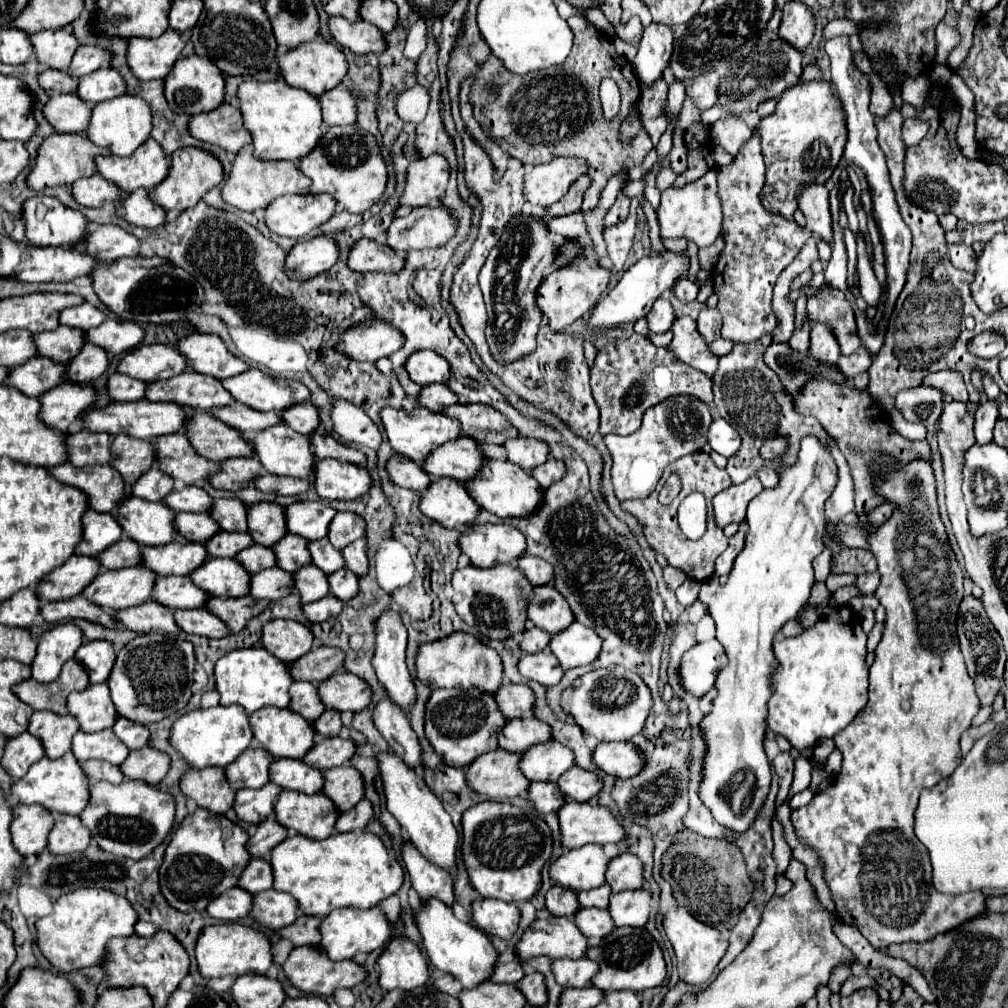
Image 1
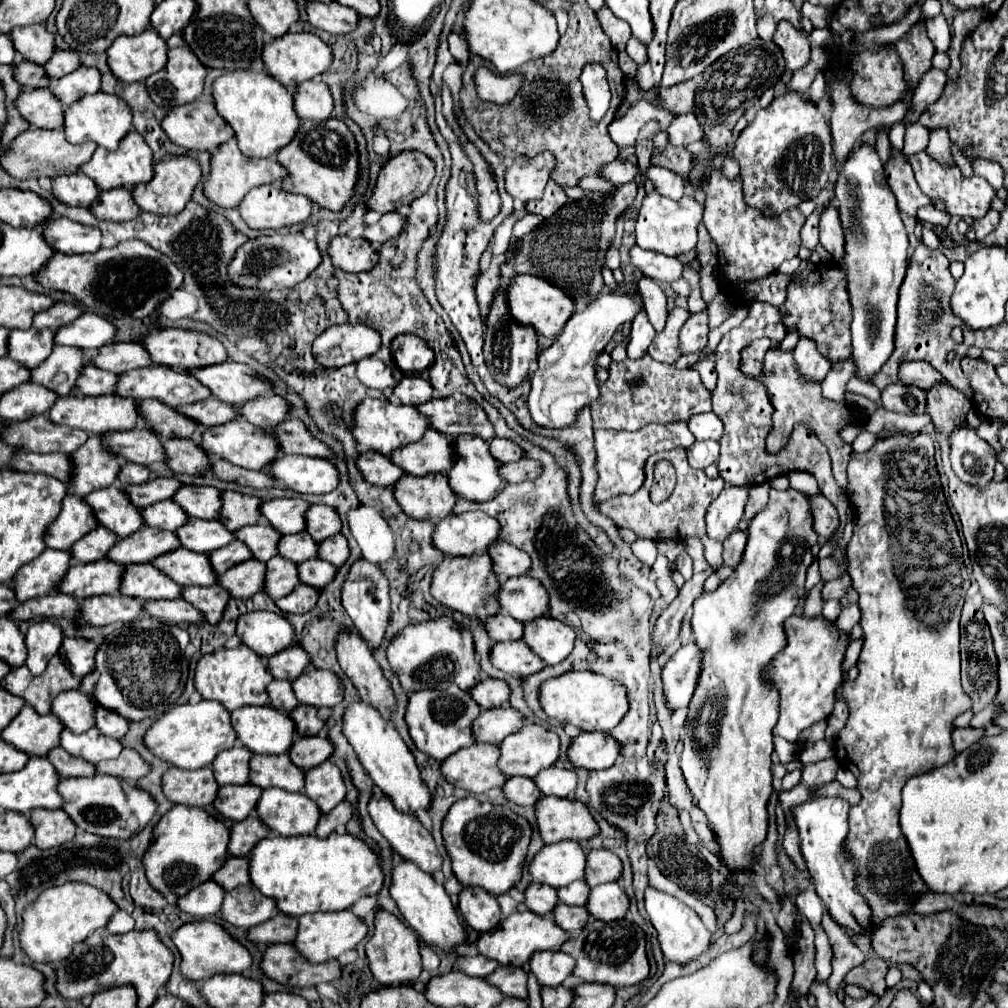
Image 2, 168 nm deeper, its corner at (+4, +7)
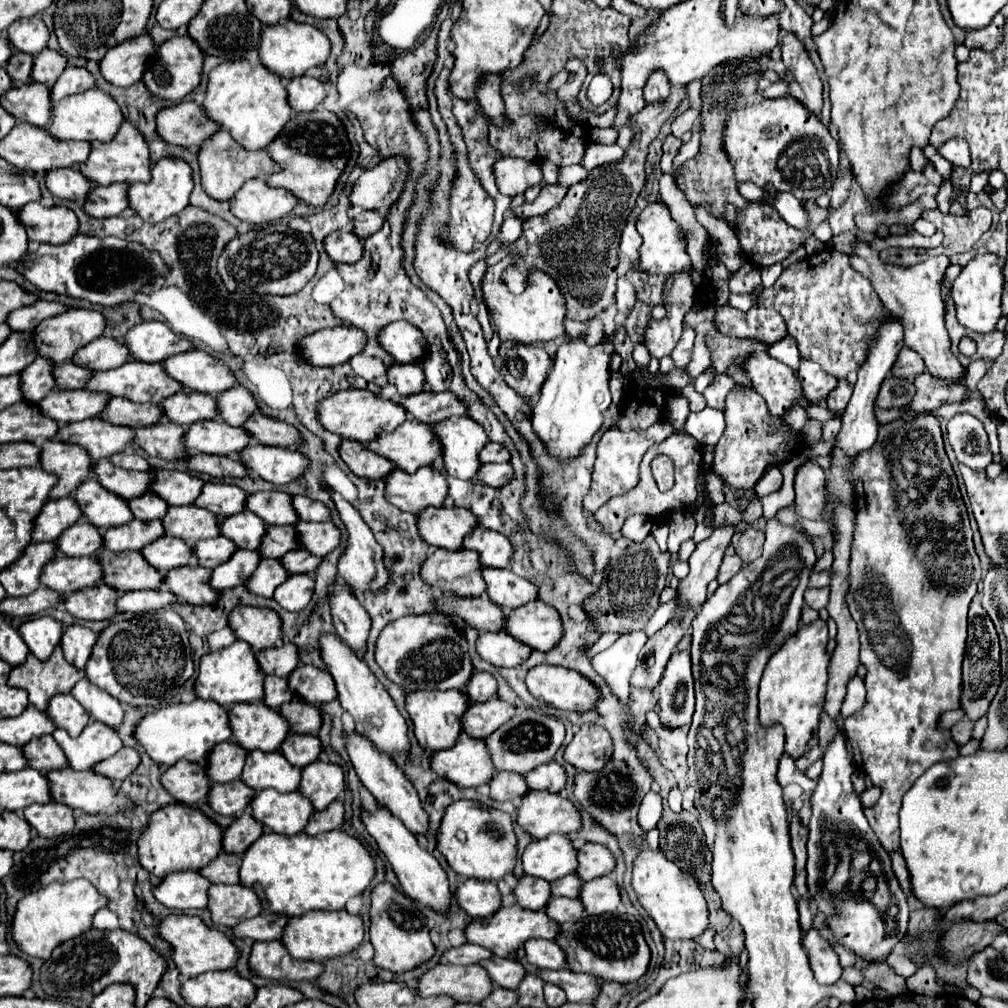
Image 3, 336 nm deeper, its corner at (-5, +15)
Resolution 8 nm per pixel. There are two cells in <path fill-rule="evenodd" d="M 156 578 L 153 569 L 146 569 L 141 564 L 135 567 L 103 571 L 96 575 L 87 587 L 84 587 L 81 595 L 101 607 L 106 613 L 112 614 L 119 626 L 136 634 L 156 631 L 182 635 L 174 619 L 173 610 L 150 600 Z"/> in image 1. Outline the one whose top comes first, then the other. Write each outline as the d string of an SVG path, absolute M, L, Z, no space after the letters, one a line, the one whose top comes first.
M141 564L103 571L84 587L81 595L111 614L127 607L142 606L150 600L156 578L153 569Z
M148 600L142 603L142 606L127 607L125 610L114 611L111 614L119 626L136 634L156 631L182 635L174 619L173 610L154 600Z

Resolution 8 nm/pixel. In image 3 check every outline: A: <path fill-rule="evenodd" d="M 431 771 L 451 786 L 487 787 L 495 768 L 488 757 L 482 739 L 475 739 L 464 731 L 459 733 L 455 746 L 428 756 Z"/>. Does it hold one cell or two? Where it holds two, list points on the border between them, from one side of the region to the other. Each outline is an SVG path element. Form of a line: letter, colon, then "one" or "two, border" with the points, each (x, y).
A: one

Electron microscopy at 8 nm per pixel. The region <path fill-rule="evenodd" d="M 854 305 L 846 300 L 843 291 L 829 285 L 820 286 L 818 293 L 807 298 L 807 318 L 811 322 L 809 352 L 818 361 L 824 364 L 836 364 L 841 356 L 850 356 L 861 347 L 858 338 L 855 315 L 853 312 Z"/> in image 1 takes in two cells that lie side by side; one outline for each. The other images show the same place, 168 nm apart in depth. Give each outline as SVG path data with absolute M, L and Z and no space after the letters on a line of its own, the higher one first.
M829 285L820 286L816 295L807 298L807 318L811 324L828 324L841 356L850 356L861 347L853 308L843 291Z
M811 324L809 339L809 352L818 361L824 364L836 364L841 357L838 343L828 324Z

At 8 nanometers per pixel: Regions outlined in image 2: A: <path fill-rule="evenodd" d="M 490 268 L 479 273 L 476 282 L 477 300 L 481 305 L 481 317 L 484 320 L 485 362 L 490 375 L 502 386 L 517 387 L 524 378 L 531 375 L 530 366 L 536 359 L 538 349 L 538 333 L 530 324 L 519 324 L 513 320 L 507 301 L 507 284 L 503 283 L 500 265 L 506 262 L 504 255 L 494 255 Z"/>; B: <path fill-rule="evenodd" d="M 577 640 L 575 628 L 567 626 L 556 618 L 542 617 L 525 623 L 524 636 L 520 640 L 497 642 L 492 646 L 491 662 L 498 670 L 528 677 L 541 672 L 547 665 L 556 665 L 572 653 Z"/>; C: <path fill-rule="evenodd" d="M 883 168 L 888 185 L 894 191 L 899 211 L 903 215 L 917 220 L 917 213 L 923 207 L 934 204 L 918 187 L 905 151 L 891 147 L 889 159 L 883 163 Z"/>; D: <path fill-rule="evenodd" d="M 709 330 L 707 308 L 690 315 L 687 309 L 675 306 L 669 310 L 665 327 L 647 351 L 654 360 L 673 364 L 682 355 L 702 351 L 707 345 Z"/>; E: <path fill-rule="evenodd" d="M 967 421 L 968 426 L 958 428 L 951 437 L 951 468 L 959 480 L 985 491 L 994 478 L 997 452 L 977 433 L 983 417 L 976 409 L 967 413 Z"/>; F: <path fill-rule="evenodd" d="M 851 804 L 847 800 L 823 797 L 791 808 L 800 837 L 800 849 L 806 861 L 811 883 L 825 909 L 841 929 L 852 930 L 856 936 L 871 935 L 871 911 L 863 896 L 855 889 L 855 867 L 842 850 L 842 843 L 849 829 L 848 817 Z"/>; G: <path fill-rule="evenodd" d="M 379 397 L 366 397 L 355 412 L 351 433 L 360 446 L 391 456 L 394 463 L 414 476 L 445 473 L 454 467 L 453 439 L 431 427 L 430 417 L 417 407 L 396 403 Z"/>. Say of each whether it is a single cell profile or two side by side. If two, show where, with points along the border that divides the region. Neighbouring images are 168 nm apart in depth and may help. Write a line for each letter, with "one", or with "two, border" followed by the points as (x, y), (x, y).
A: two, border (502, 282), (493, 295), (484, 319)
B: two, border (520, 639), (534, 652), (547, 664)
C: one
D: two, border (690, 316), (685, 320), (679, 332), (680, 349), (683, 354)
E: one
F: one
G: two, border (430, 426), (419, 439), (398, 447), (390, 455)

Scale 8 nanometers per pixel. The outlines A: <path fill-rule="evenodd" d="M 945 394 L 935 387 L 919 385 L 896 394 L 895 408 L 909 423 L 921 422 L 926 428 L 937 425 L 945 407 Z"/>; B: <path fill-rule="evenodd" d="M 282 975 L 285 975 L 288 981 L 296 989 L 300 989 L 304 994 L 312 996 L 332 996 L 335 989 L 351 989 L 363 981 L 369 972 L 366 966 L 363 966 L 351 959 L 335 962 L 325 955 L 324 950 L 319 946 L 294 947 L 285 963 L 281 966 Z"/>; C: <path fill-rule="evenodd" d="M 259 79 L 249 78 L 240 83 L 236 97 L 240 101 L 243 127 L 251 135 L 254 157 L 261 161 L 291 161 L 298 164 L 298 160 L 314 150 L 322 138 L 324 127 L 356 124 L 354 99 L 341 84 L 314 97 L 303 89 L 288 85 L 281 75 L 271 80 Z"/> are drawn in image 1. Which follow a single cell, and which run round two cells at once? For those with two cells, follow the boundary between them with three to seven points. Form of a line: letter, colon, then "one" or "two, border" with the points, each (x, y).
A: one
B: one
C: two, border (317, 97), (321, 112), (324, 126)

